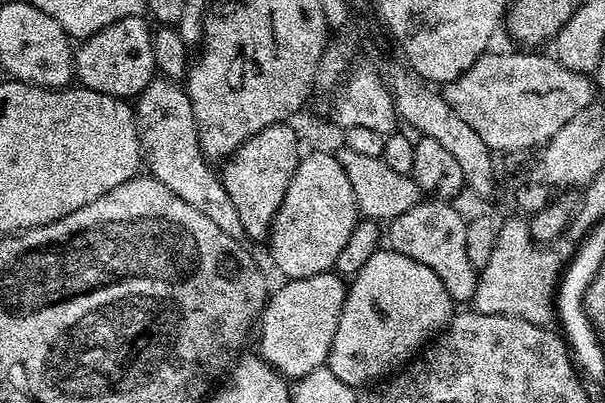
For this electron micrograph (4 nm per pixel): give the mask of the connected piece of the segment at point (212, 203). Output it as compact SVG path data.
M155 77L136 96L135 114L141 134L143 163L148 174L163 181L163 185L167 185L167 189L171 189L175 197L183 197L187 205L195 205L199 213L211 217L211 221L215 221L215 225L219 225L223 233L227 233L232 239L244 240L246 234L238 210L227 195L220 174L216 170L213 172L214 164L206 159L201 148L199 129L195 113L191 109L188 90L180 82Z

